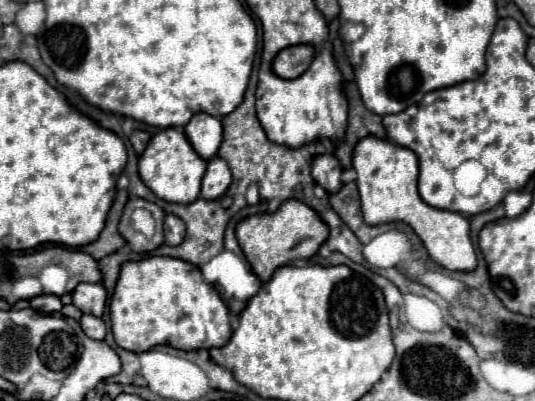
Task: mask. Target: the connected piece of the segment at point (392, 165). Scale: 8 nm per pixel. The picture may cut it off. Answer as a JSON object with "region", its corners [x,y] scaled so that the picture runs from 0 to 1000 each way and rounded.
{"region":[[[699,339],[680,344],[662,369],[662,424],[665,424],[665,464],[677,504],[677,539],[688,564],[755,554],[789,599],[811,658],[845,678],[886,673],[886,663],[893,663],[890,623],[879,594],[875,544],[856,529],[815,524],[785,494],[778,469],[781,394],[770,374]]]}

